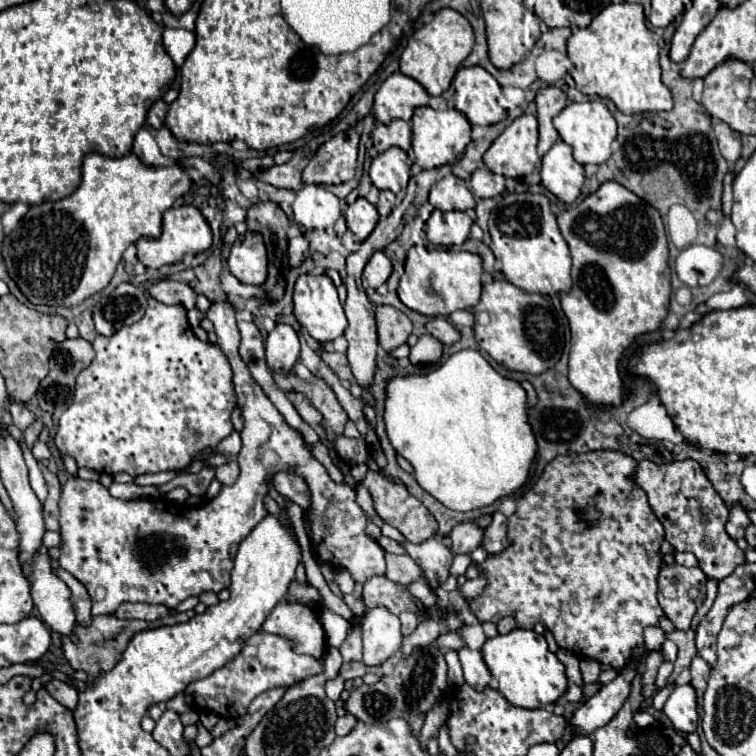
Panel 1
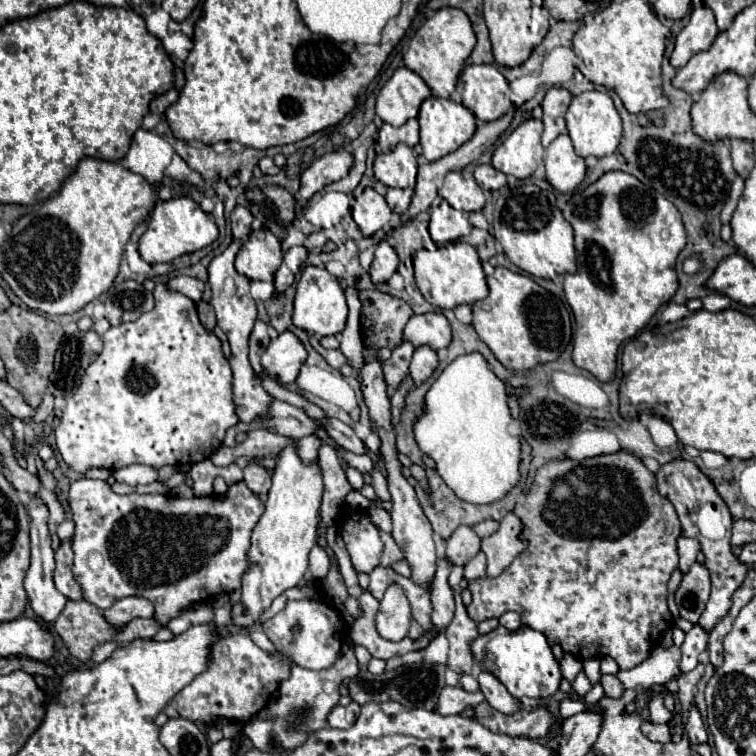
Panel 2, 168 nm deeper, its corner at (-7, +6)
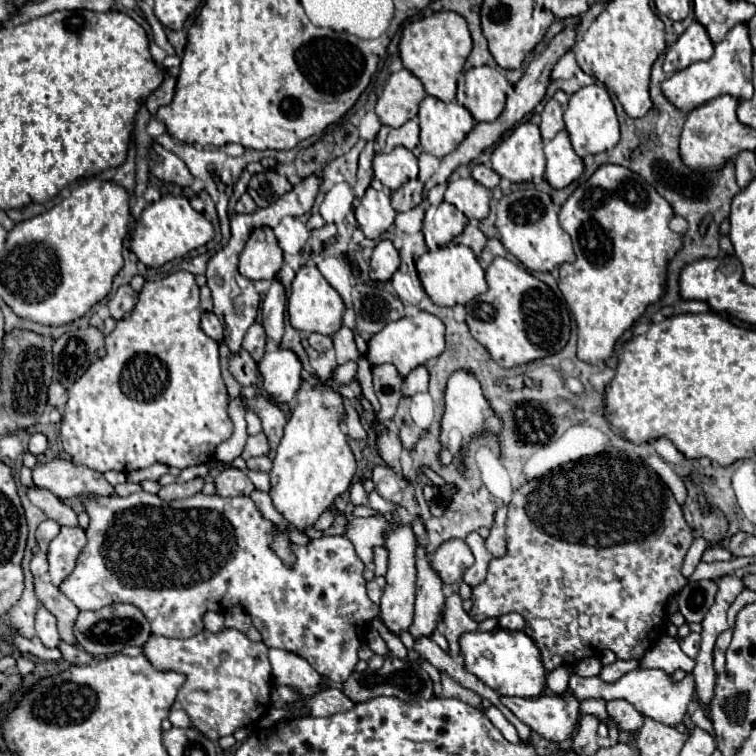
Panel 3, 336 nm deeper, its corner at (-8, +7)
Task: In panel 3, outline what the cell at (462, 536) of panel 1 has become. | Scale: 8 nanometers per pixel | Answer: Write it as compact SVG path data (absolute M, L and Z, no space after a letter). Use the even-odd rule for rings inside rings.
M449 539L435 551L431 565L445 583L459 583L463 573L473 565L473 553L463 539Z

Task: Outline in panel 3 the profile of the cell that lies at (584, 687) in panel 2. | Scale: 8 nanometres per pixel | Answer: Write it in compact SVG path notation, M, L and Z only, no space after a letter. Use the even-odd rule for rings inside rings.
M585 699L585 703L581 703L581 713L591 713L597 719L607 723L607 709L605 709L605 701L603 699Z

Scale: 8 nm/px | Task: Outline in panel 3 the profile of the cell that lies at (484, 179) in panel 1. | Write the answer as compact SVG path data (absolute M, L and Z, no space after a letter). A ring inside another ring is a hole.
M475 165L471 169L471 175L473 175L475 181L479 181L481 185L485 185L487 189L495 189L499 185L499 179L501 179L493 169L489 169L485 165Z

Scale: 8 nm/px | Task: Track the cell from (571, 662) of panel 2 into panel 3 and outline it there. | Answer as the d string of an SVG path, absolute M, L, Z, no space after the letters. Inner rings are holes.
M569 695L569 699L561 699L561 697L535 697L535 699L501 697L501 703L505 703L505 707L509 707L509 711L515 717L519 717L525 725L529 725L533 731L537 731L539 735L543 735L549 741L565 741L565 739L569 739L580 716L580 704L577 699L573 699L573 695Z

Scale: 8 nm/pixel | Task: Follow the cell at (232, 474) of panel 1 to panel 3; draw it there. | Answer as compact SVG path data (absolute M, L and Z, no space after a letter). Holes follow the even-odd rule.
M225 469L215 477L217 495L219 497L231 497L231 495L249 495L255 487L251 479L239 471L239 469Z

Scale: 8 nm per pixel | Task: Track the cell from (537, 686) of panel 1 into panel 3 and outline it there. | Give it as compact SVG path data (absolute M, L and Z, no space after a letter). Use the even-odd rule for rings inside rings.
M495 629L491 633L465 633L459 639L461 653L465 657L465 667L485 681L499 695L509 697L539 697L545 689L545 667L541 663L541 651L533 639L523 631Z

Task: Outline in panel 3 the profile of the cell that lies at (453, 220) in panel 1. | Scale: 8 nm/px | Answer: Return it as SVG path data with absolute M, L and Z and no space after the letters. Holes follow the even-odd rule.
M443 201L435 209L429 209L423 219L423 235L429 249L447 245L467 225L467 217L451 203Z

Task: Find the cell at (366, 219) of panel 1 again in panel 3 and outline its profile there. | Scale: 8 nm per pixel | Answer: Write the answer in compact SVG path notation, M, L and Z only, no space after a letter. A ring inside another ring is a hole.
M369 187L355 203L355 217L367 239L379 239L395 221L395 209L389 203L389 193Z

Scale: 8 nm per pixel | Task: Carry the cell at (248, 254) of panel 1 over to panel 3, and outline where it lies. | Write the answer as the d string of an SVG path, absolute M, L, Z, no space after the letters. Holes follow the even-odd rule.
M259 227L251 233L241 257L239 273L251 281L275 279L283 265L283 251L269 227Z

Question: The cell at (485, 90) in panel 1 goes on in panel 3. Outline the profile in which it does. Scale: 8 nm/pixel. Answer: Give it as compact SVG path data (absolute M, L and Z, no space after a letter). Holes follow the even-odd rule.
M487 65L465 71L465 107L475 121L495 121L505 107L507 92L512 90L513 86Z

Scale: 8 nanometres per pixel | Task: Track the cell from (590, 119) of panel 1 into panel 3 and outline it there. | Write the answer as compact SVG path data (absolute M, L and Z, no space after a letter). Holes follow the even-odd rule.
M589 85L589 87L583 87L577 93L573 93L563 119L565 119L565 127L569 131L573 149L579 157L585 157L589 153L597 155L597 153L609 151L619 143L619 133L621 133L619 121L615 115L613 101L603 85Z

